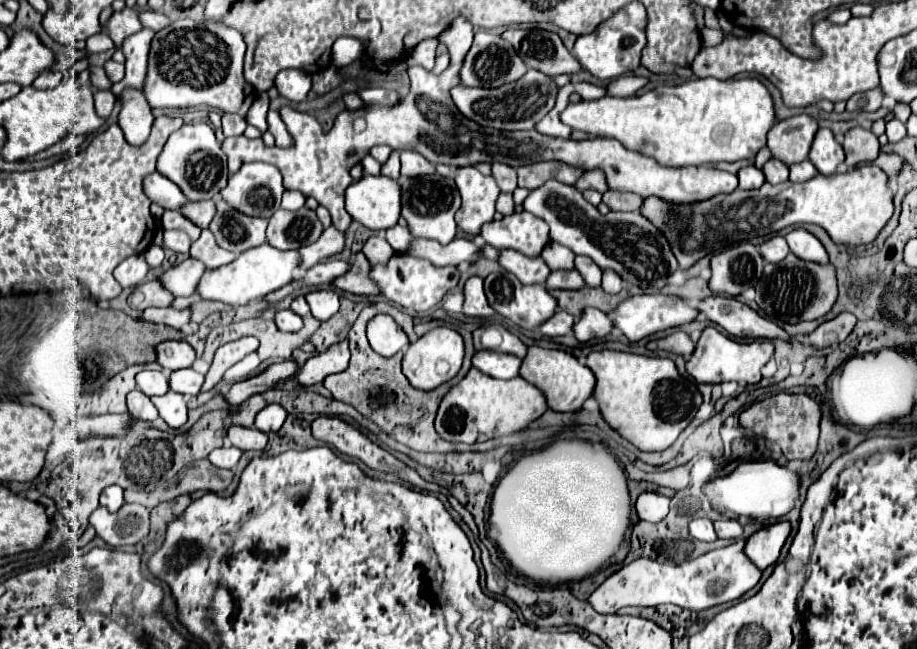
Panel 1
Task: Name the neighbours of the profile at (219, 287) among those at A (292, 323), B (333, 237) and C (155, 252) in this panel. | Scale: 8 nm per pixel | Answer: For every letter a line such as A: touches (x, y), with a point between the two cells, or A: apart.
A: apart
B: touches (301, 260)
C: apart

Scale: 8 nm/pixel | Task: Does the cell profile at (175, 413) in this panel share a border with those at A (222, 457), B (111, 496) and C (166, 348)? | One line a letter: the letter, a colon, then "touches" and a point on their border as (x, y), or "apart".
A: apart
B: apart
C: apart

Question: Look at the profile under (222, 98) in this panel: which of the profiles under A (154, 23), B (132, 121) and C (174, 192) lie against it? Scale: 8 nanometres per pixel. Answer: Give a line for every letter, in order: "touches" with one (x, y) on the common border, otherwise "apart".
A: touches (164, 27)
B: touches (146, 99)
C: apart

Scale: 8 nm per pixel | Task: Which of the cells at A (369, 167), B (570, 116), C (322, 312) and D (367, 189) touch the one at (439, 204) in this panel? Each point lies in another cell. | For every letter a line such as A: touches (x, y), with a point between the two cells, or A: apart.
A: apart
B: apart
C: apart
D: touches (400, 198)

